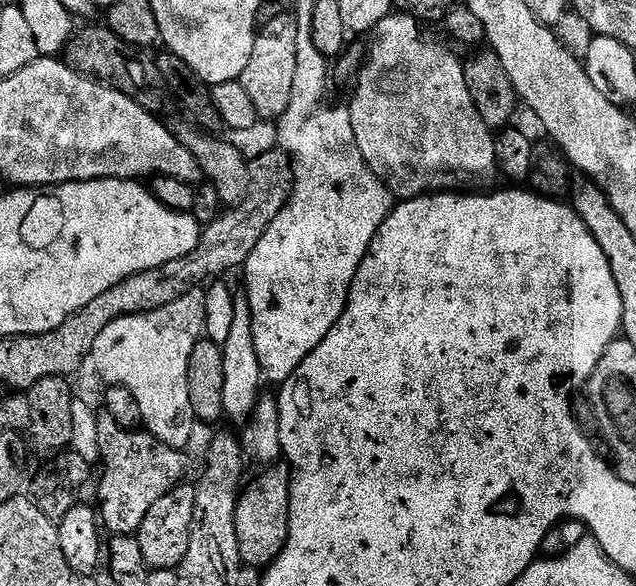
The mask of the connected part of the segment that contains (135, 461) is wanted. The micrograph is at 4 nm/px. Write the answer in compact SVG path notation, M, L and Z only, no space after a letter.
M102 409L98 414L97 446L101 449L102 460L105 461L105 467L101 470L101 483L97 486L98 503L96 502L96 505L99 507L99 522L110 535L136 535L137 530L143 524L143 516L151 512L151 507L162 496L167 496L167 492L171 492L186 481L185 473L189 470L188 453L185 450L177 450L174 446L163 444L154 434L144 428L123 429L119 424L115 424L115 416L111 416L111 412Z

